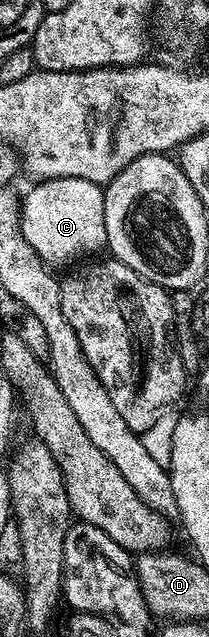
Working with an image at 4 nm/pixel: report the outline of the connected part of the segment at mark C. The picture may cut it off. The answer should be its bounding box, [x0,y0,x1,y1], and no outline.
[21,178,106,267]

